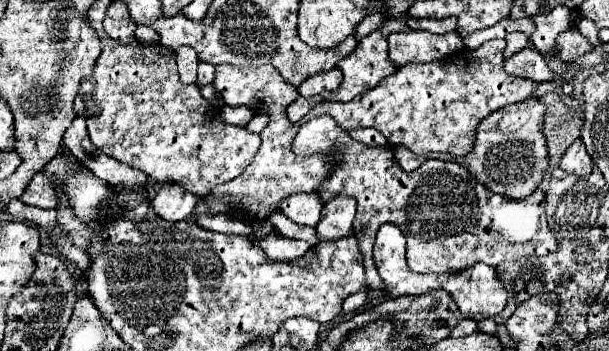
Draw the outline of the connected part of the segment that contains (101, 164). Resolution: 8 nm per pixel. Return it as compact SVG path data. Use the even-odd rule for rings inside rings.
M80 116L66 130L64 148L70 150L94 176L98 176L100 180L104 180L108 184L120 184L120 186L126 186L132 190L146 186L148 176L144 172L104 156L104 152L100 152L90 142L90 136L86 132L86 120Z

